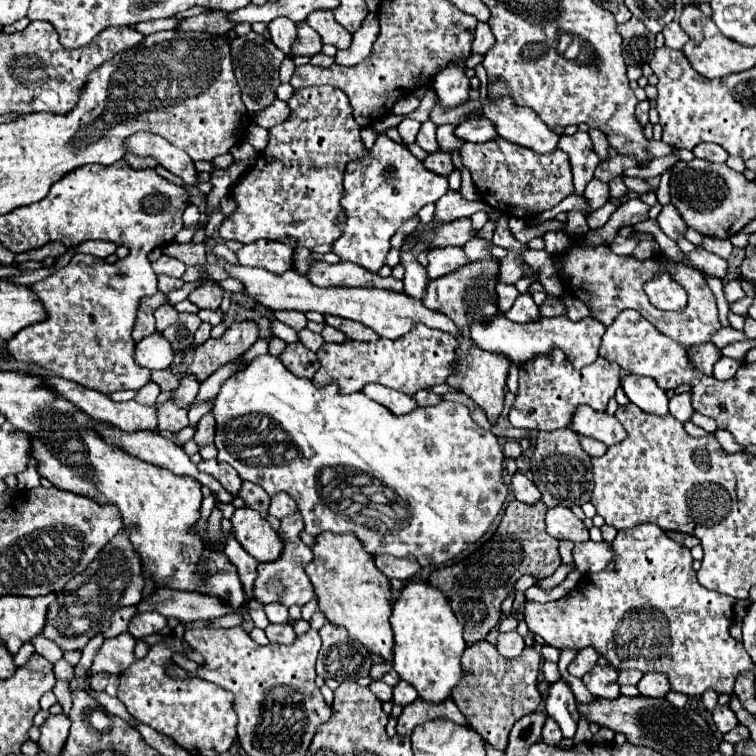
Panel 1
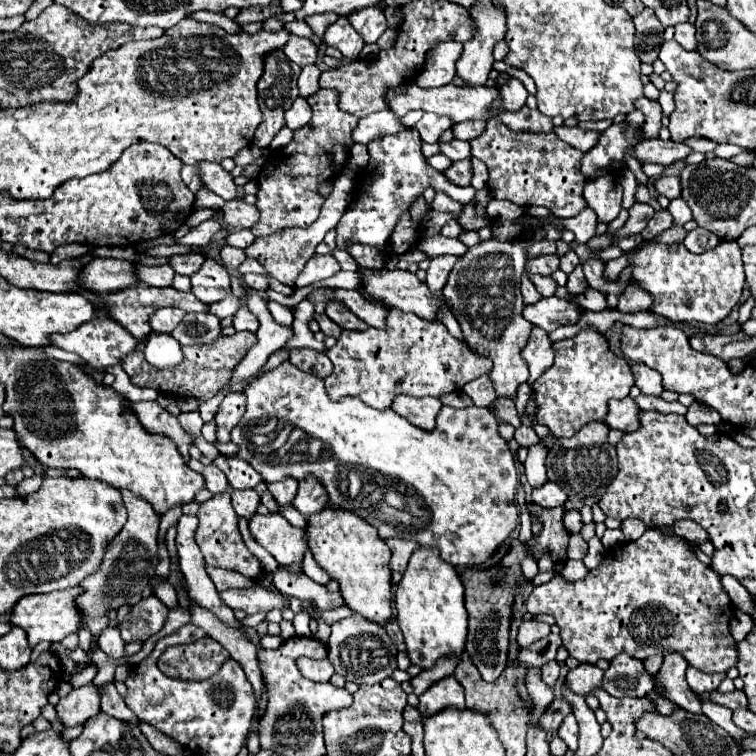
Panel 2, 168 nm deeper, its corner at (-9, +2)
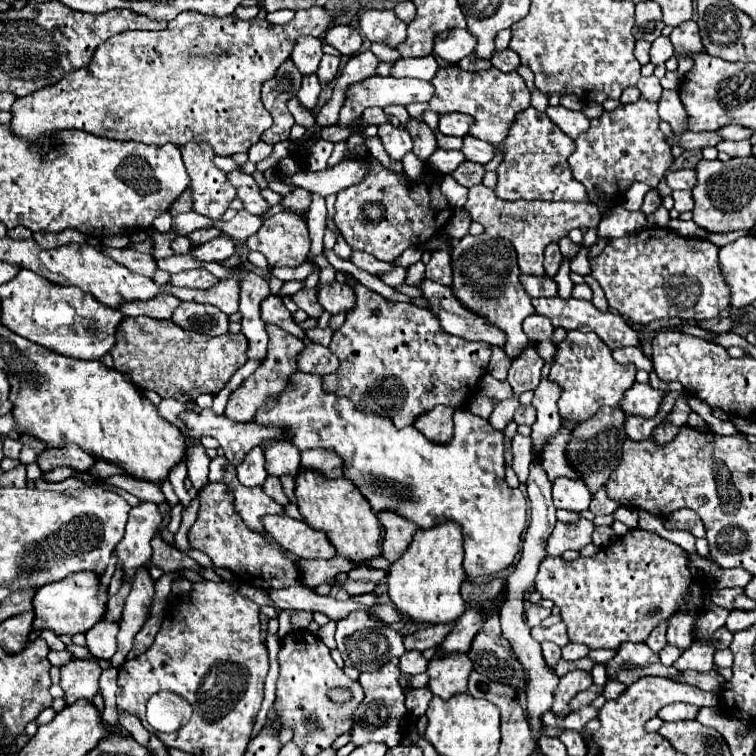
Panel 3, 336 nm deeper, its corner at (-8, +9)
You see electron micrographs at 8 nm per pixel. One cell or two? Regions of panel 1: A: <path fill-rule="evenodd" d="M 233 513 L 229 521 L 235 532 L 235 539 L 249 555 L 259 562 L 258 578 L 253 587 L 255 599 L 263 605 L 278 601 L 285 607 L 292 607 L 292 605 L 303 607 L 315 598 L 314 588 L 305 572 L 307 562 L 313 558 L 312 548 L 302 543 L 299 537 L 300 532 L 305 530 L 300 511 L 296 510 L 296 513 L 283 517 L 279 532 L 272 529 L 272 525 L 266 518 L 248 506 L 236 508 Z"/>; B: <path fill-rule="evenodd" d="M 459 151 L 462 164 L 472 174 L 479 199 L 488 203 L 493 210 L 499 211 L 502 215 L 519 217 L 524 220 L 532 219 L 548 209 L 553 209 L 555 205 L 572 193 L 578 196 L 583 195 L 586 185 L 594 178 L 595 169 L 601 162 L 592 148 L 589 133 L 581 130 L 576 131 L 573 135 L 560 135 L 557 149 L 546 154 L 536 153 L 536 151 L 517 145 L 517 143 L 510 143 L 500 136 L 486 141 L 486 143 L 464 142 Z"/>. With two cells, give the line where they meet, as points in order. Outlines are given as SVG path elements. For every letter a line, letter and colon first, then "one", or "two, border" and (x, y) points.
A: two, border (279, 532), (282, 542), (281, 553), (276, 560), (259, 562)
B: two, border (557, 149), (560, 148), (568, 157), (572, 174), (573, 192)

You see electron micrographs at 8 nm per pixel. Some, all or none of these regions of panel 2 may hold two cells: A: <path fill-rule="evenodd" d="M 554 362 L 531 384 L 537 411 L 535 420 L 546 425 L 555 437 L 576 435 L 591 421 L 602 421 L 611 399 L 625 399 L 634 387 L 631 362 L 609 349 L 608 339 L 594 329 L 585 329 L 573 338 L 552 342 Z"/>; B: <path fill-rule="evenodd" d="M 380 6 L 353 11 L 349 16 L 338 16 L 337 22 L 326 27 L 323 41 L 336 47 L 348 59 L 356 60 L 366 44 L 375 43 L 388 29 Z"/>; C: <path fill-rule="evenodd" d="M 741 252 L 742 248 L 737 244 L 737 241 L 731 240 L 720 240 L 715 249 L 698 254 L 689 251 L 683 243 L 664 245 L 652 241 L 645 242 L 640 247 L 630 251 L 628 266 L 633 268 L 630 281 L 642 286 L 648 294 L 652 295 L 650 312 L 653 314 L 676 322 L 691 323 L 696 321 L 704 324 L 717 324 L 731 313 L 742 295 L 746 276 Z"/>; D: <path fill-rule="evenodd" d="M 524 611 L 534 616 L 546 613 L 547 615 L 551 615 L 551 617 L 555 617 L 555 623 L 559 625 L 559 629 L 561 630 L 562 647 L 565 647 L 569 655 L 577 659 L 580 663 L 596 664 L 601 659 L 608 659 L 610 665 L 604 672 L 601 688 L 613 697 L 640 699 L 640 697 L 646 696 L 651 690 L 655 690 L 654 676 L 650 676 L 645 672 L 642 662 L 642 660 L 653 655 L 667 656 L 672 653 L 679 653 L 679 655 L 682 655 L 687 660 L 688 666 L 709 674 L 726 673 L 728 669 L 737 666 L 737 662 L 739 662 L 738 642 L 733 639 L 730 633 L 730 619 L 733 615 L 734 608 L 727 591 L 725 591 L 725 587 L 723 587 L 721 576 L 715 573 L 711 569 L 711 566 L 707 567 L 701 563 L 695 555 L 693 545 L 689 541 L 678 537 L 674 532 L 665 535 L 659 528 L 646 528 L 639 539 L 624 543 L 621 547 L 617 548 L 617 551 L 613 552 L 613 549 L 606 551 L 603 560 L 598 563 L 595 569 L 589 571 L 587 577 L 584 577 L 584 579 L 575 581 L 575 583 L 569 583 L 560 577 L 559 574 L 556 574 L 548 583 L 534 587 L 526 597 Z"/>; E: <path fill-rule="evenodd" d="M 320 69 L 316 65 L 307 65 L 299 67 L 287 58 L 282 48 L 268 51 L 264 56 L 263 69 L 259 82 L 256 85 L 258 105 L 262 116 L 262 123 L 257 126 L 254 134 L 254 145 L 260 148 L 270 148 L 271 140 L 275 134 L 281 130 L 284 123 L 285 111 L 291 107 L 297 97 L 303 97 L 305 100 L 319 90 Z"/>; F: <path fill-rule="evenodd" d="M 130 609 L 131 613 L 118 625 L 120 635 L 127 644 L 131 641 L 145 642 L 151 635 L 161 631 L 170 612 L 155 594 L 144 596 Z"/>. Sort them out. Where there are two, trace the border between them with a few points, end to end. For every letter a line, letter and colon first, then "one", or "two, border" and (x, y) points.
A: one
B: two, border (347, 16), (348, 22), (366, 43)
C: one
D: two, border (641, 660), (626, 653), (619, 653), (610, 661)
E: two, border (301, 67), (297, 77), (297, 91), (300, 95)
F: one

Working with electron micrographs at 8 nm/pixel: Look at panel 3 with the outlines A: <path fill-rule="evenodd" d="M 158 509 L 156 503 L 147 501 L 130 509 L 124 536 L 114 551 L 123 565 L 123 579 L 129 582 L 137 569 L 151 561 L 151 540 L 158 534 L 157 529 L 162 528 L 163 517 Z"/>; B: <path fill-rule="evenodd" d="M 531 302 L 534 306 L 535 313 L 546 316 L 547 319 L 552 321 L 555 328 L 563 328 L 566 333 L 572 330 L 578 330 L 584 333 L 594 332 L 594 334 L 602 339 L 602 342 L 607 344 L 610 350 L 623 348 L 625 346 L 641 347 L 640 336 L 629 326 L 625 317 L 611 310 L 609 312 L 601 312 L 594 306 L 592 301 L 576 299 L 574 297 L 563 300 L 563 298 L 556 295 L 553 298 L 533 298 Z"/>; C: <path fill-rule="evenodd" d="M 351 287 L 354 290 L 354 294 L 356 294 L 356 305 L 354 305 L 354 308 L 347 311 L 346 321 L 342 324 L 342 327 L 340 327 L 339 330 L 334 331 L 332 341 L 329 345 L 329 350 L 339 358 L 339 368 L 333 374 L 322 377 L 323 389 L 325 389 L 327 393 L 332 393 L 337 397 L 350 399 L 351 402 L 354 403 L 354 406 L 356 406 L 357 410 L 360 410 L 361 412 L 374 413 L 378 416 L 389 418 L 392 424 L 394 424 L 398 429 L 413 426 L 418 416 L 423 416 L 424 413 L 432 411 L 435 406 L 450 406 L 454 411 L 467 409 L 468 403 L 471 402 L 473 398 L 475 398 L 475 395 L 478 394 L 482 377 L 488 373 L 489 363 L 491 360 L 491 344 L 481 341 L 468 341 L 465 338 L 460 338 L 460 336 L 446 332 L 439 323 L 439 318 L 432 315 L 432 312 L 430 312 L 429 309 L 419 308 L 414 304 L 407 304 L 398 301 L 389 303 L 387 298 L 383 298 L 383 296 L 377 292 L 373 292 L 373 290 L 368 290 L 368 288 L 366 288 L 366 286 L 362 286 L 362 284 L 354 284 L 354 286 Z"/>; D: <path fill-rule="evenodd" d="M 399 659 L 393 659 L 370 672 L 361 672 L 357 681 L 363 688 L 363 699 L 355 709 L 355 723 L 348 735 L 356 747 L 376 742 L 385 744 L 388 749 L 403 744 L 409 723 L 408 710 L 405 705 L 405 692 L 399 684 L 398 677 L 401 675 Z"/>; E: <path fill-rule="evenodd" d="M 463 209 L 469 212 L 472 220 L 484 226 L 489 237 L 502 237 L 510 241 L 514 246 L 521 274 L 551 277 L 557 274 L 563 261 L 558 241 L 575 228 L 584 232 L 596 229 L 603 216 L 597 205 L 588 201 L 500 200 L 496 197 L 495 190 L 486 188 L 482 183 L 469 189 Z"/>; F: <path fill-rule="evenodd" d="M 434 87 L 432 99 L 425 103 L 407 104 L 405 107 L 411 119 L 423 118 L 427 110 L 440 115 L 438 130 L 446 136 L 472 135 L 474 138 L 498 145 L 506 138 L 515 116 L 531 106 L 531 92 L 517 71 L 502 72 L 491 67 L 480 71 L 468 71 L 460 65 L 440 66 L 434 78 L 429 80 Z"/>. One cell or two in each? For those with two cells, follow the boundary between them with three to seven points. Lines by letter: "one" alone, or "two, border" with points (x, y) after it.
A: one
B: one
C: one
D: one
E: two, border (557, 243), (551, 242), (543, 251), (542, 266), (546, 274)
F: two, border (440, 115), (451, 112), (469, 115), (473, 119), (472, 124), (468, 128), (469, 134)

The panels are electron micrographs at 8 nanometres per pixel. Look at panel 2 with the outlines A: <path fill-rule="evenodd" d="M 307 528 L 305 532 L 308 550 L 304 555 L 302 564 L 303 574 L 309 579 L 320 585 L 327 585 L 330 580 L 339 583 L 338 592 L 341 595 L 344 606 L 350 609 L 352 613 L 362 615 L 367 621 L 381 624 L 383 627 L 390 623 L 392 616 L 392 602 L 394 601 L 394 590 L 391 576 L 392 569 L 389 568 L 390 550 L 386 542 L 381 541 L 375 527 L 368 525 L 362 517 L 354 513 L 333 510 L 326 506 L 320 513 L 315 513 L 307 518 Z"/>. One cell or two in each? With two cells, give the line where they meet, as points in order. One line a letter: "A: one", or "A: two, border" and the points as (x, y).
A: two, border (308, 550), (314, 560), (331, 578)

